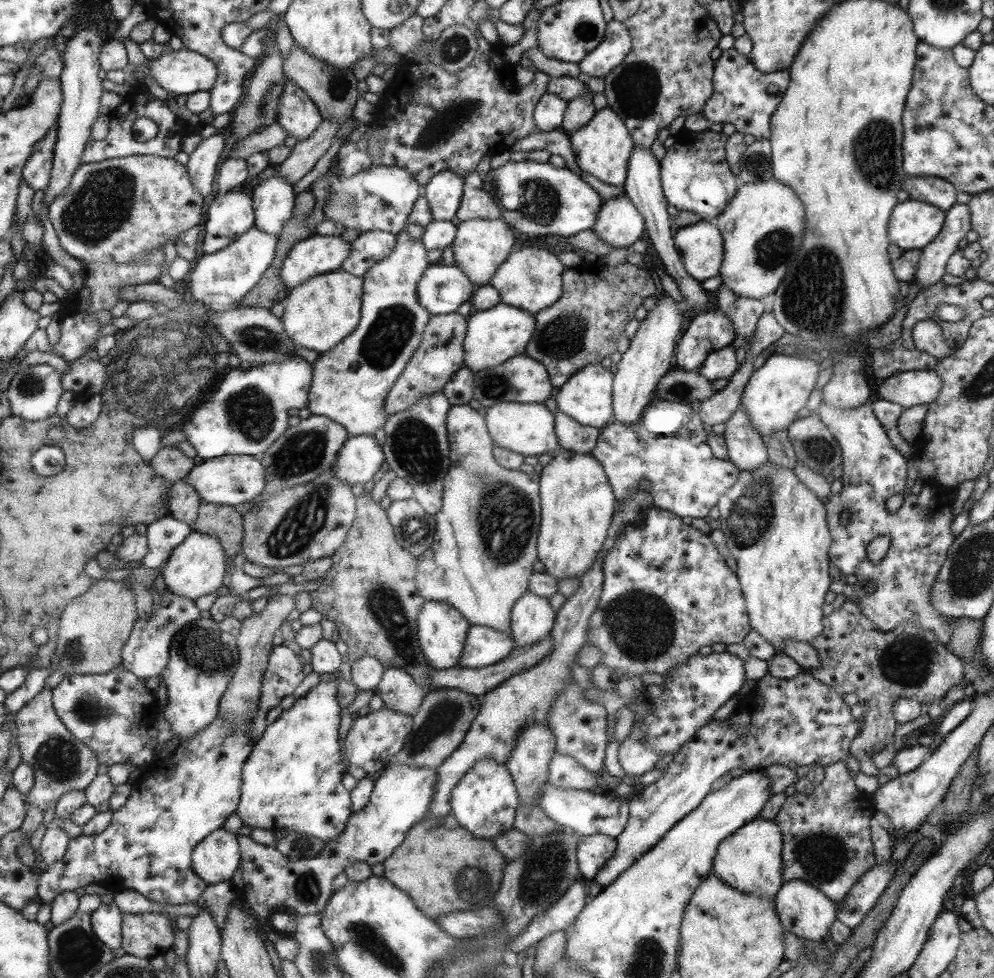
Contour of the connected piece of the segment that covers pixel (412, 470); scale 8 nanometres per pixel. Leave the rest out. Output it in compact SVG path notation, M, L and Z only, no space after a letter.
M443 393L424 395L408 410L391 415L384 427L384 459L389 470L407 480L414 489L413 497L431 515L443 508L445 476L451 469L451 448L447 435L447 416L451 406Z

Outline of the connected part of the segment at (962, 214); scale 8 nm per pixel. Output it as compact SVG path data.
M956 203L948 211L943 230L939 232L930 244L921 249L921 262L919 270L912 284L920 284L922 289L936 284L946 274L947 263L951 256L960 250L958 244L966 234L972 230L973 224L971 208L967 204Z

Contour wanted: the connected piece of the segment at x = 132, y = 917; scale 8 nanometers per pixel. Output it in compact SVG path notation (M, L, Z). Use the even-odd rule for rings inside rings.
M158 913L125 914L124 945L127 955L151 958L166 955L174 944L174 926L170 918Z

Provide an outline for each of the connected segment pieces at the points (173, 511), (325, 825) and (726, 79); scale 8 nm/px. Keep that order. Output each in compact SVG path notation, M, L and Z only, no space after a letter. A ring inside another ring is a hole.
M183 478L176 481L171 487L169 499L167 500L168 514L176 517L176 520L194 526L201 503L201 498L196 490Z
M340 675L334 681L320 681L318 686L315 686L308 692L307 696L298 699L292 707L283 711L273 723L268 725L264 731L262 738L252 747L252 752L248 755L246 762L243 764L242 772L242 794L240 795L239 806L236 809L236 814L240 816L242 822L246 826L254 828L264 828L264 830L277 830L285 828L287 831L300 832L302 834L314 836L323 840L326 844L335 841L343 834L344 827L350 820L353 812L350 810L350 792L344 790L342 786L342 776L344 776L344 766L340 762L340 748L338 748L338 728L340 728L340 706L336 702L337 684Z
M734 48L722 52L722 56L716 60L715 91L703 106L702 114L712 124L734 124L737 132L743 132L755 136L755 140L771 138L771 118L778 110L783 100L784 93L791 82L789 69L764 73L755 67L748 57L738 53ZM770 84L778 86L778 92L770 96L766 88Z

